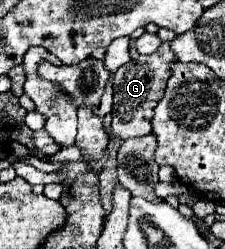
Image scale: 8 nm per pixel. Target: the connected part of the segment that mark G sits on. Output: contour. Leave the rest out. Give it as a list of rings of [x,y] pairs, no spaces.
[[[162,42],[162,46],[150,54],[140,56],[138,60],[130,60],[128,64],[120,66],[114,74],[114,108],[112,108],[112,134],[118,140],[130,140],[130,138],[142,138],[150,134],[150,120],[152,110],[160,102],[166,80],[170,78],[170,62],[176,60],[174,52],[170,50],[170,42]]]

